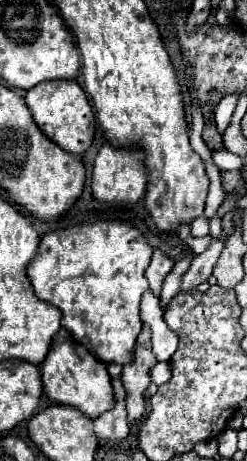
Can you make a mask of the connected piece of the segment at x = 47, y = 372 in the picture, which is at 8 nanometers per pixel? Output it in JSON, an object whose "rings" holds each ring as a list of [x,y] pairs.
{"rings":[[[62,329],[54,337],[54,345],[48,355],[50,357],[46,357],[46,361],[42,363],[40,373],[42,373],[44,395],[52,403],[80,409],[90,419],[96,419],[104,411],[114,409],[114,389],[112,389],[112,383],[110,383],[112,379],[106,371],[106,365],[102,365],[102,361],[92,357],[88,349],[74,343],[74,339],[66,333],[66,329]]]}

